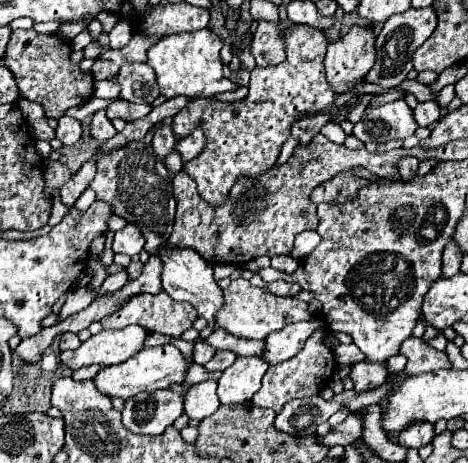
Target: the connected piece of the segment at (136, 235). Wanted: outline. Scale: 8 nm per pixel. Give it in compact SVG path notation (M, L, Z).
M127 224L123 230L115 232L111 248L113 248L113 252L123 252L123 254L135 256L143 250L143 246L145 246L145 240L143 240L141 230L135 224Z

